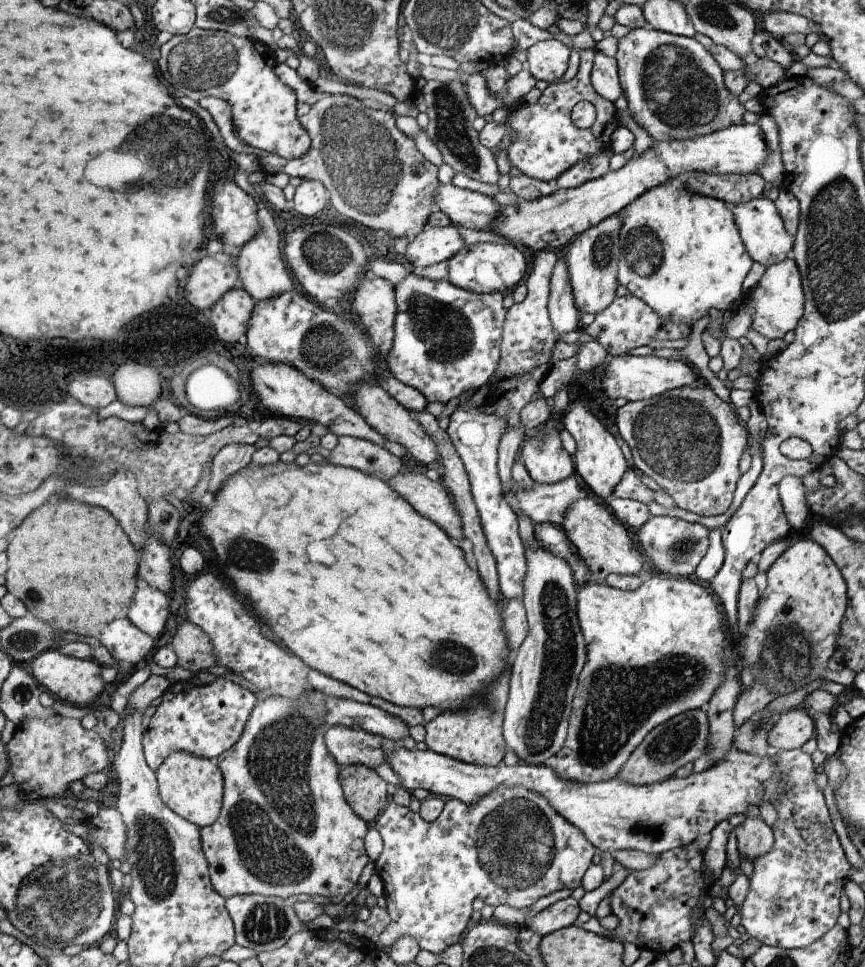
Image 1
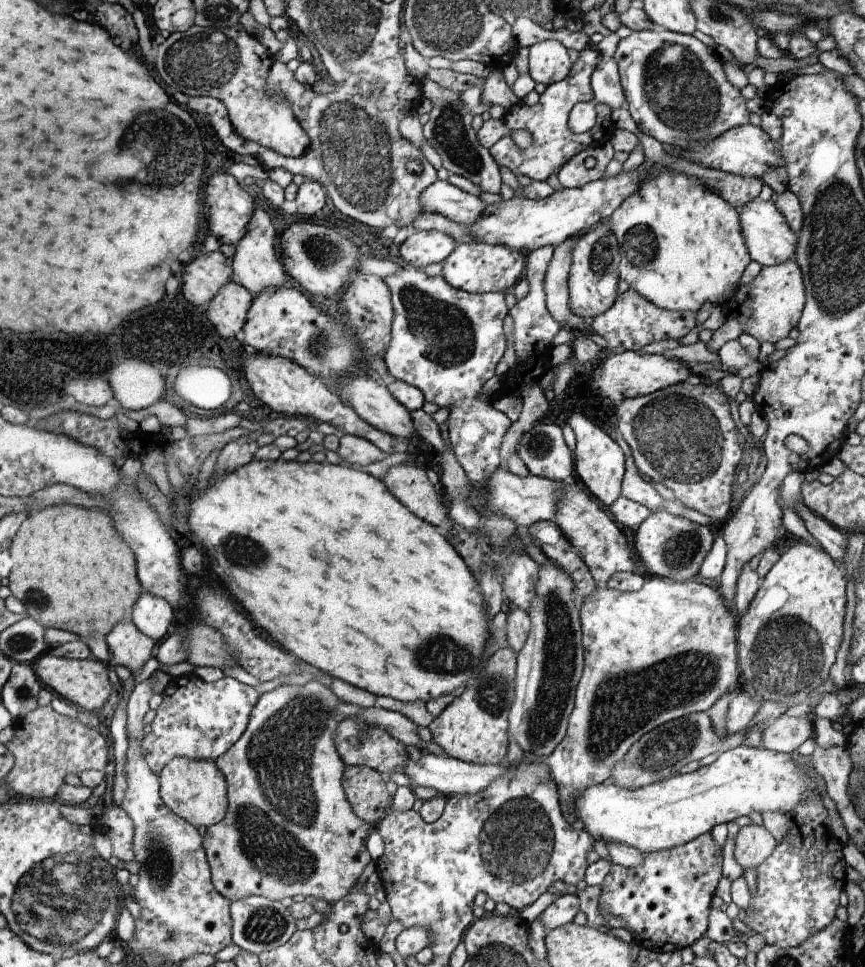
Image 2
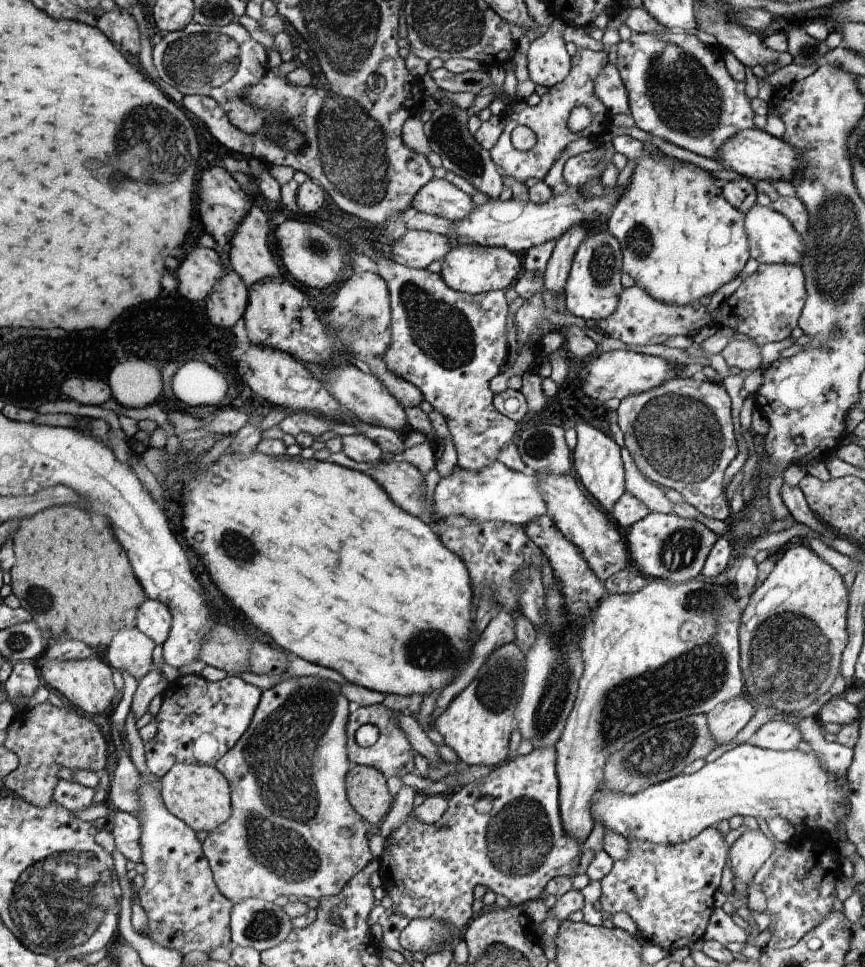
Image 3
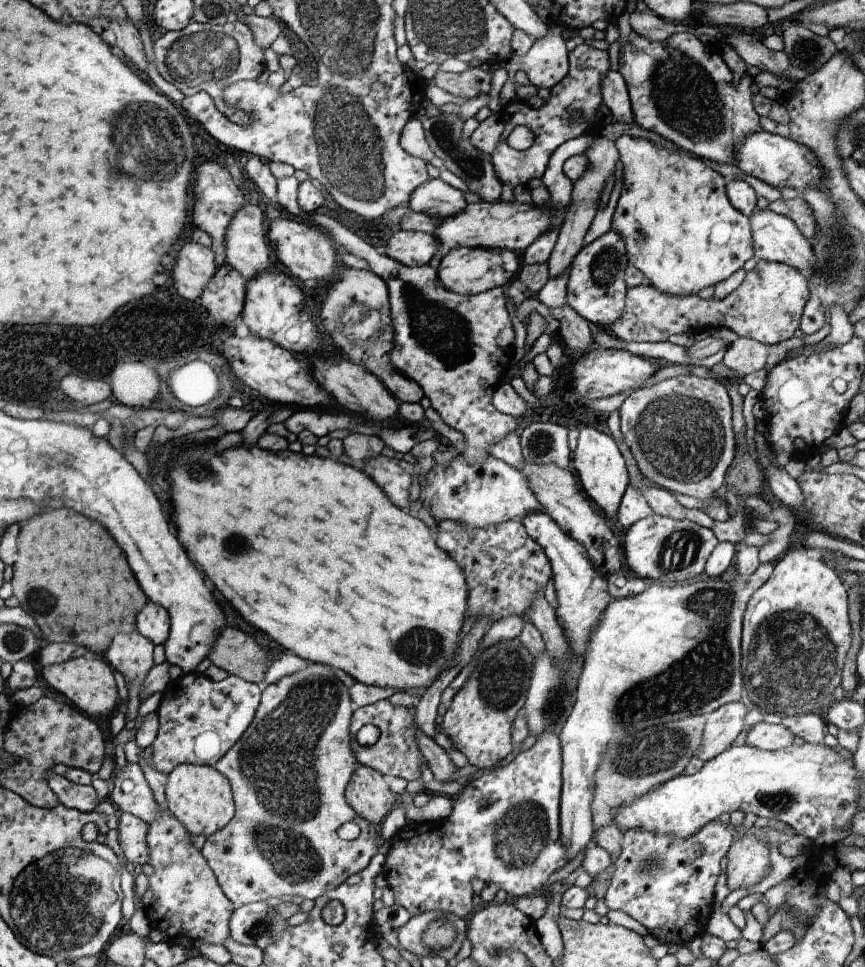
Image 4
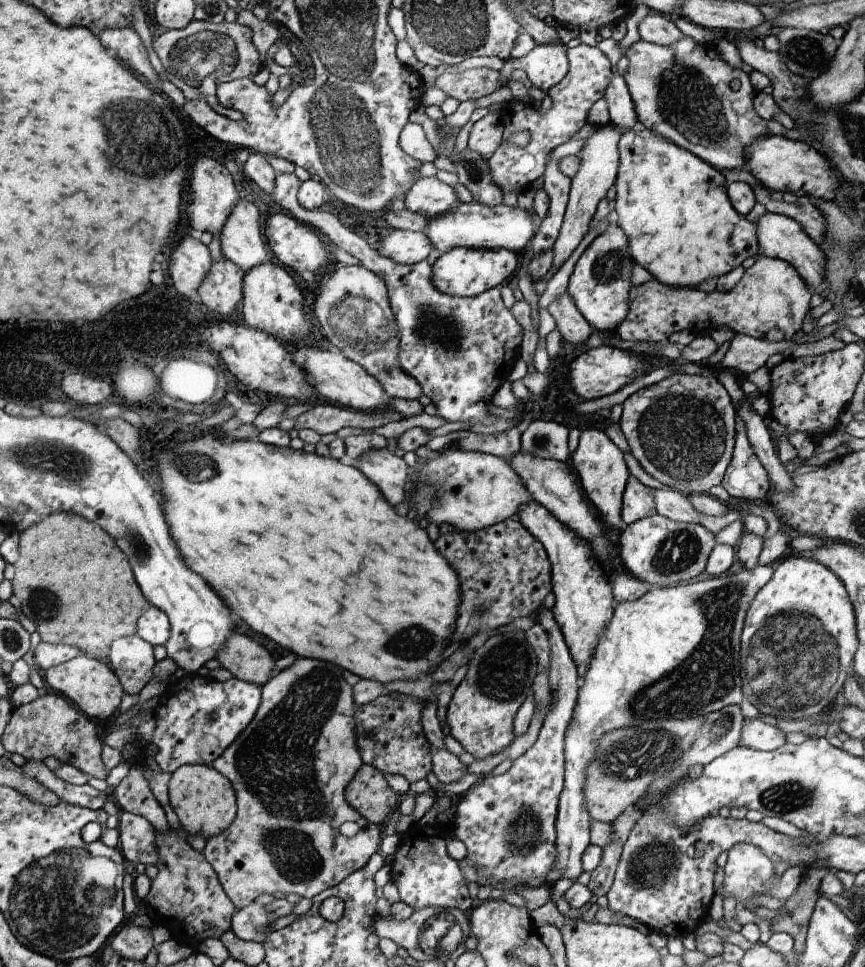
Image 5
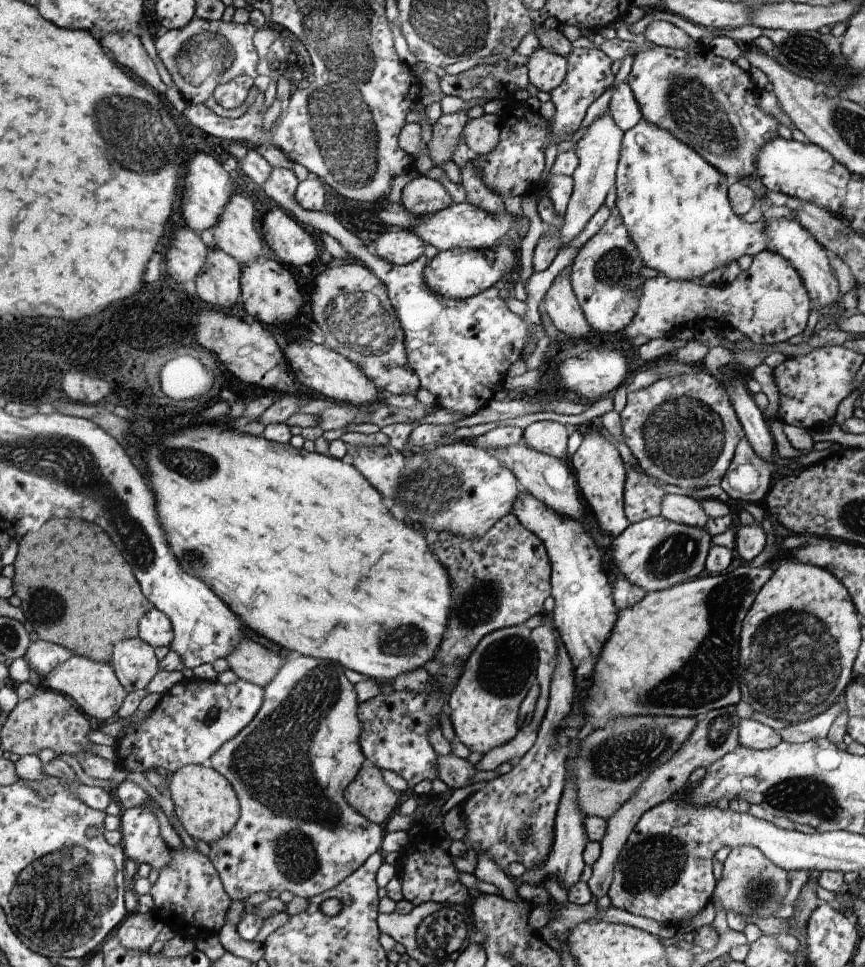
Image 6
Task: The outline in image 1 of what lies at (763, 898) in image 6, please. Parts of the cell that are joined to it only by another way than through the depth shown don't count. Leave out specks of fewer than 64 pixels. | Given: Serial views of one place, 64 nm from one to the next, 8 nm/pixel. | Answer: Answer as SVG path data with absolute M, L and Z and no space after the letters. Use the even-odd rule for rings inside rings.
M747 814L745 815L746 821L736 827L737 848L741 861L742 859L753 861L773 848L775 836L773 835L773 830L762 821L760 816L750 818Z

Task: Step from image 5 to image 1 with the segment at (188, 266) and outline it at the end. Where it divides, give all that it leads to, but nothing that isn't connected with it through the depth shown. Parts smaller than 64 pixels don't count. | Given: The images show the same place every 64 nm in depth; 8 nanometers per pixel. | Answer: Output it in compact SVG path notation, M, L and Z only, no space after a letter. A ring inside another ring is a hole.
M224 253L207 254L188 274L186 300L198 310L209 309L224 292L238 287L237 262Z

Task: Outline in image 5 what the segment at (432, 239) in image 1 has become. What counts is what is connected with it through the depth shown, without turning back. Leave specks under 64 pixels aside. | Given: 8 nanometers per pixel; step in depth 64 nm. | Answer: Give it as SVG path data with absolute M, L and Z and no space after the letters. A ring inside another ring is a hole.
M394 229L384 237L378 250L399 265L413 265L426 260L432 247L431 240L424 233Z

